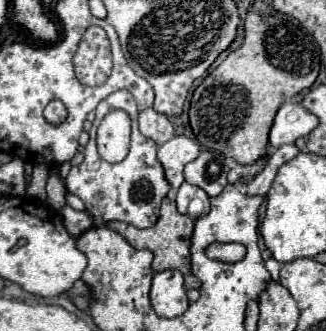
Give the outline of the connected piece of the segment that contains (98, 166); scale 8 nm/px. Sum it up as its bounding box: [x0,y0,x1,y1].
[65,90,171,228]

